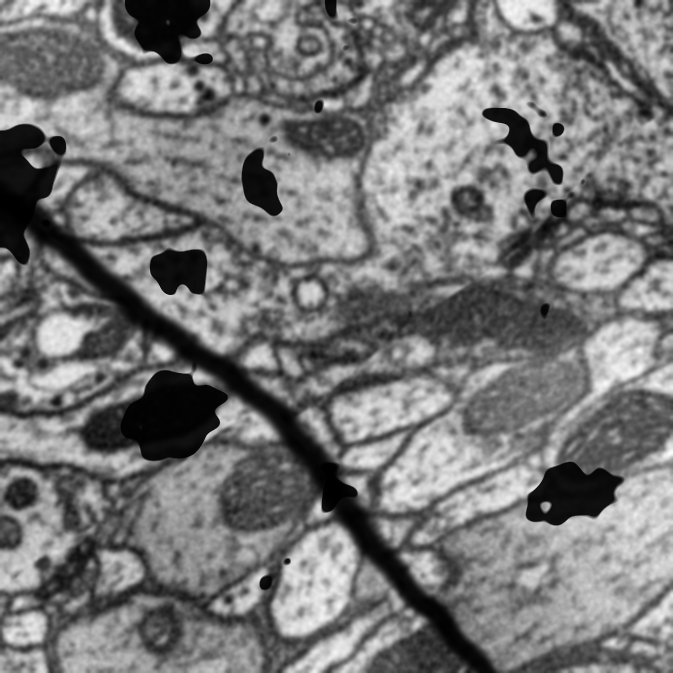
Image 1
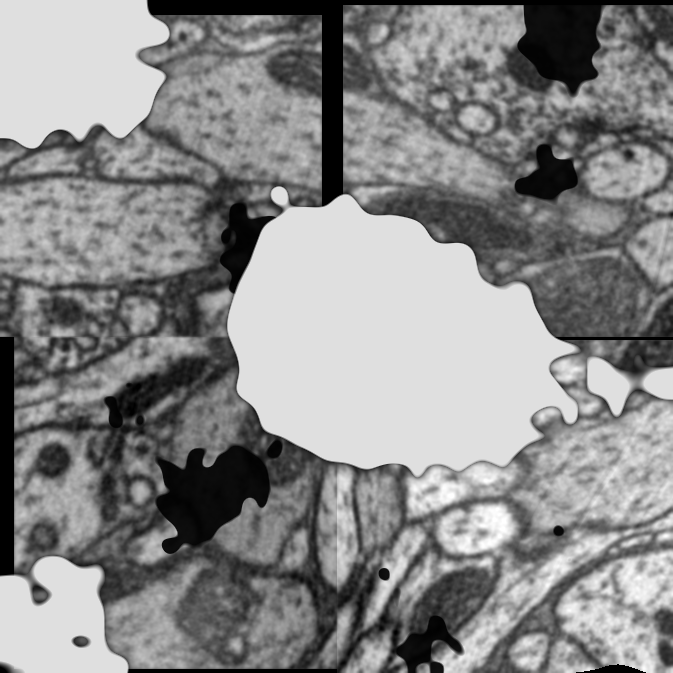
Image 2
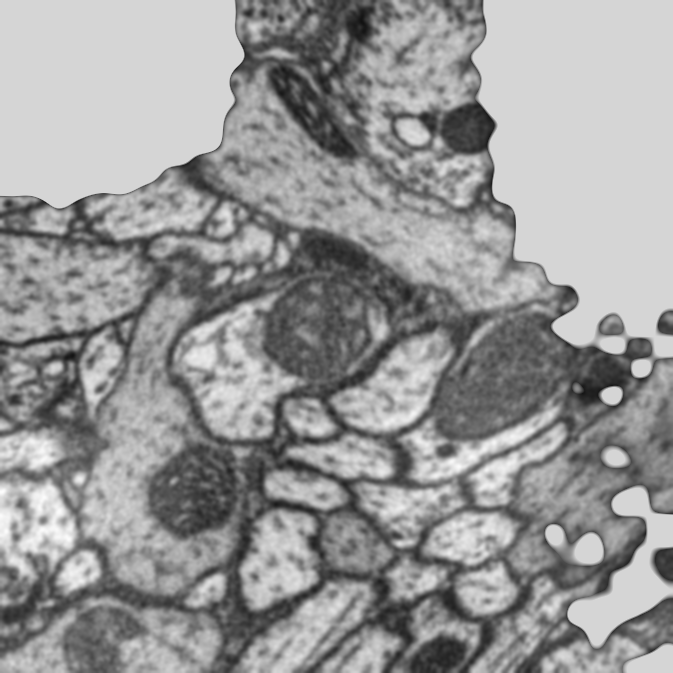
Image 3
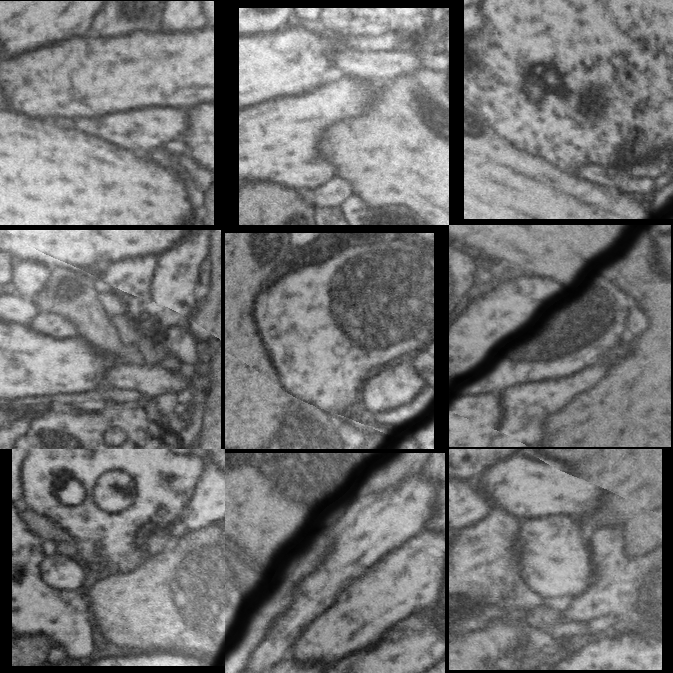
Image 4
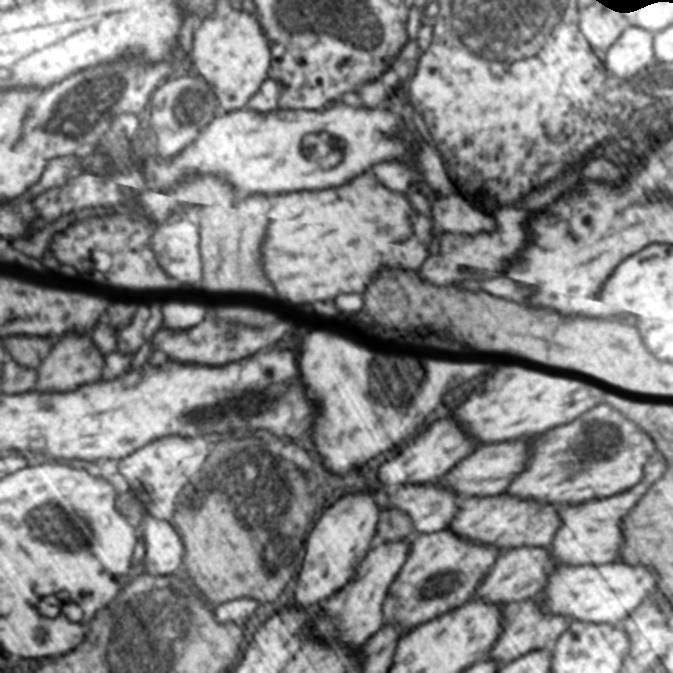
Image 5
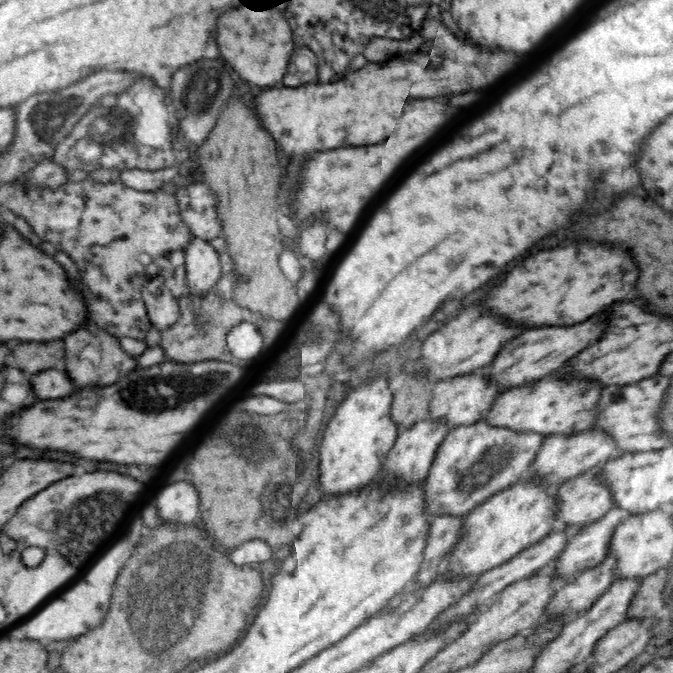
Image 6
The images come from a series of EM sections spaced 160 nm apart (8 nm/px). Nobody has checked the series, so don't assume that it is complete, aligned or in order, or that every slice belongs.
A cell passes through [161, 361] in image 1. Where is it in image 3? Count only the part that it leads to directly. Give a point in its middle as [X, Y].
[103, 363]

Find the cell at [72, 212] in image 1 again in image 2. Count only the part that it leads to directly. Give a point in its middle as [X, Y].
[126, 153]

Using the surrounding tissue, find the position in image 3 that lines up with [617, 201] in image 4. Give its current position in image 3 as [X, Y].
[498, 210]

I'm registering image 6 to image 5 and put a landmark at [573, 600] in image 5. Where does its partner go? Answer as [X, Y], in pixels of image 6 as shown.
[596, 496]

